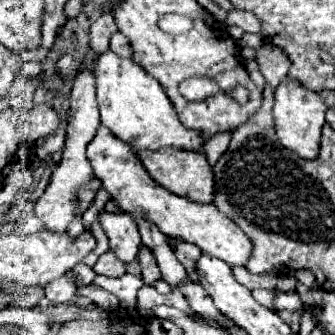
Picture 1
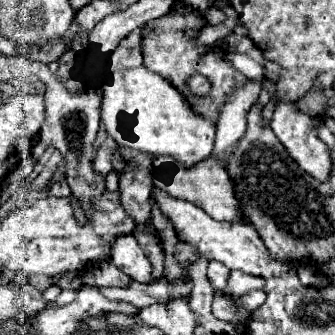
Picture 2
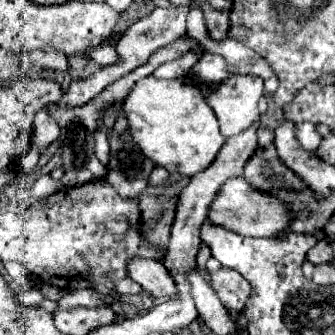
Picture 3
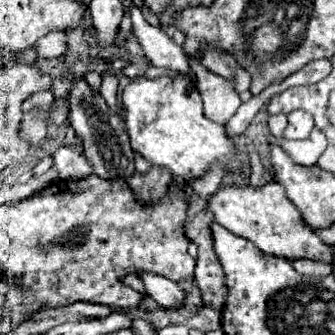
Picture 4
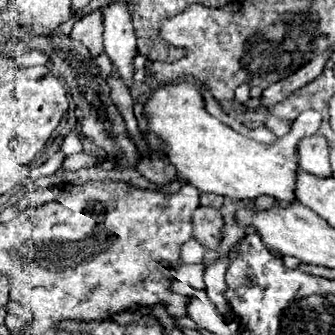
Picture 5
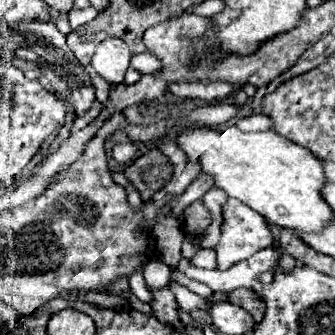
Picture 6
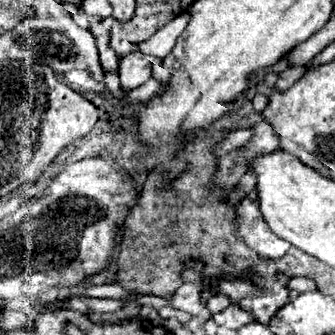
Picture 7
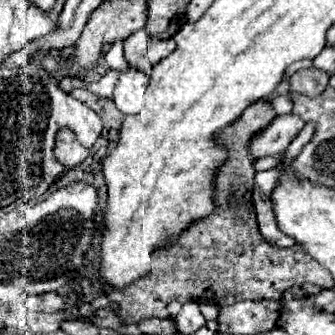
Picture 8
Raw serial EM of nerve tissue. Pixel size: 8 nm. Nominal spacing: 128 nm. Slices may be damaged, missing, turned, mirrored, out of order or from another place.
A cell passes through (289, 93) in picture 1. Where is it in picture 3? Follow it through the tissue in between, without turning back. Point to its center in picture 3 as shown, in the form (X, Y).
(321, 178)

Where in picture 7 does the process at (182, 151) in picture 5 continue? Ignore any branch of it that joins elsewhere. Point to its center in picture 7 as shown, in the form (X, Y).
(313, 214)

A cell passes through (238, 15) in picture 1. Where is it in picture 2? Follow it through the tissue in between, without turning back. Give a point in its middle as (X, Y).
(211, 35)

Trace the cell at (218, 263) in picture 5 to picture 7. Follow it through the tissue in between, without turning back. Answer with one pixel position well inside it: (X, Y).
(250, 226)

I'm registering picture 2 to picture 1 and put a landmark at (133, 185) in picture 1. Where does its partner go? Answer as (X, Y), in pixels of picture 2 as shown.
(133, 185)

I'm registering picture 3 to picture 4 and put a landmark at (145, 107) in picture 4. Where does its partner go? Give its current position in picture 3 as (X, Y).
(161, 112)

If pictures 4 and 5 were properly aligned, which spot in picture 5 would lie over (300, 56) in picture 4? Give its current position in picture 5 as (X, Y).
(309, 57)

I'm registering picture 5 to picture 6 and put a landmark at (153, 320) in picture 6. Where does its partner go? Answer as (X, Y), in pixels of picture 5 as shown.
(160, 332)

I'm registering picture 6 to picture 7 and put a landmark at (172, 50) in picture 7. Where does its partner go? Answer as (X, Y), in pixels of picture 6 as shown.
(160, 55)

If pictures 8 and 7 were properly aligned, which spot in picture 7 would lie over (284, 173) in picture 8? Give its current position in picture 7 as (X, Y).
(288, 177)

